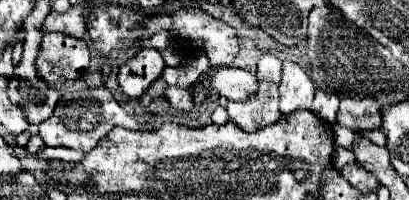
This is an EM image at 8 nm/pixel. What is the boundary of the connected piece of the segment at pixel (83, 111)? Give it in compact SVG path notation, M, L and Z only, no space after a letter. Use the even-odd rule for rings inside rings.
M99 85L85 91L73 91L73 101L69 103L59 101L53 115L39 125L39 137L49 147L71 147L91 151L99 143L99 139L103 139L109 133L109 129L117 125L139 129L137 121L125 113L125 109L115 101L111 91L105 85Z

